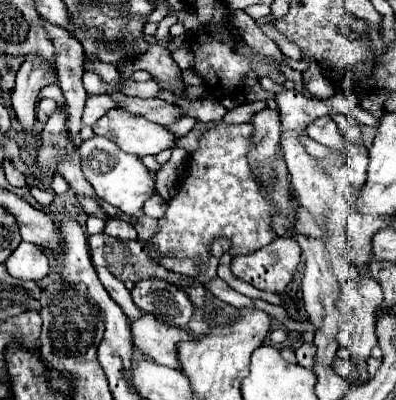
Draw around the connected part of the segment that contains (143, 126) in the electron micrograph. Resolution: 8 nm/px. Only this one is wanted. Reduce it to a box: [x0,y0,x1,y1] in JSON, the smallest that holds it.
[93,109,177,157]

